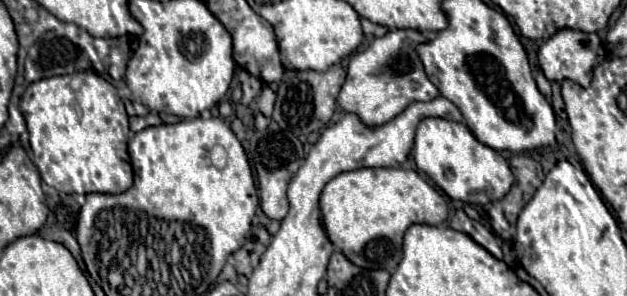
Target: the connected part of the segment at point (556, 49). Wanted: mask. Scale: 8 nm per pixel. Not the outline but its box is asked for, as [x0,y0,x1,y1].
[539,30,607,86]

